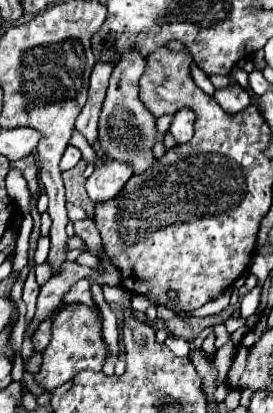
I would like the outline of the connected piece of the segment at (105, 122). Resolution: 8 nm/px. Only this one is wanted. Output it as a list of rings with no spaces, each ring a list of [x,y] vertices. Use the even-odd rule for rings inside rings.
[[[128,54],[128,58],[124,58],[124,62],[120,62],[120,66],[114,68],[112,78],[110,78],[110,86],[108,86],[108,94],[102,106],[102,114],[100,114],[100,124],[98,124],[98,140],[106,150],[106,158],[122,158],[122,162],[132,162],[134,172],[144,172],[148,166],[152,166],[156,162],[154,154],[152,154],[152,142],[156,142],[156,118],[148,112],[148,108],[140,102],[138,98],[138,86],[136,82],[140,80],[140,74],[144,72],[144,58],[140,54]]]

